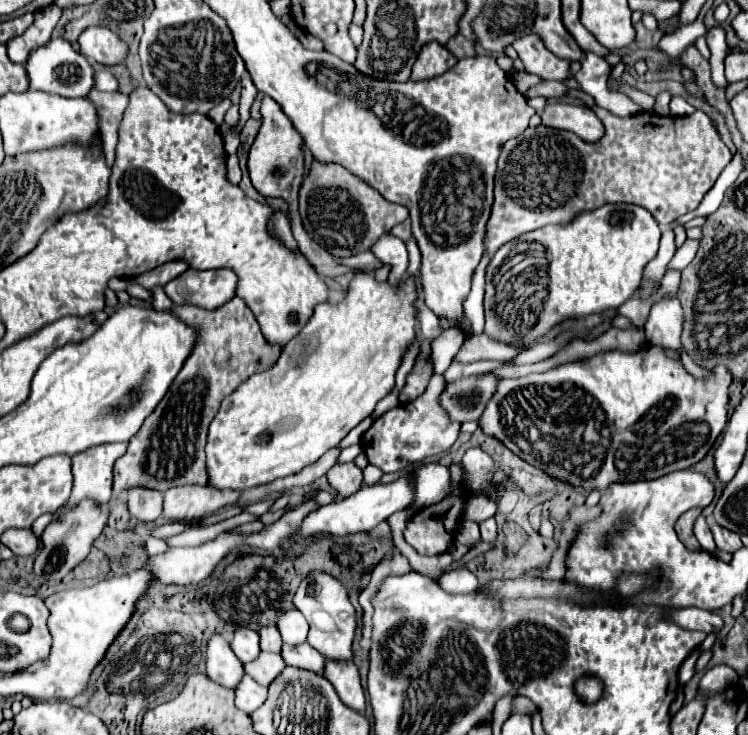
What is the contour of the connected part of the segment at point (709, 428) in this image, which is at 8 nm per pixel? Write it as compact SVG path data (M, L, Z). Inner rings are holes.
M646 345L634 353L606 351L560 365L546 373L500 381L478 423L484 433L492 433L526 463L564 483L584 487L586 491L606 489L618 481L634 483L658 479L666 473L688 469L698 463L712 449L716 437L724 429L732 375L724 367L712 371L714 377L708 381L694 379L680 361L668 359L664 351L654 345Z

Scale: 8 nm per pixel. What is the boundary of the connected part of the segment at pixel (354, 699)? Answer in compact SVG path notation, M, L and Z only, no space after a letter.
M326 661L324 677L334 685L344 705L358 713L366 711L366 697L360 683L360 673L352 661Z

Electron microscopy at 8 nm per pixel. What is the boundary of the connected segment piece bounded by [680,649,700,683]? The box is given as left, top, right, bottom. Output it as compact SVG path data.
M696 649L696 651L692 651L692 653L688 655L688 659L682 663L682 667L680 667L680 681L682 681L682 683L688 683L688 681L694 677L698 657L700 657L700 651Z

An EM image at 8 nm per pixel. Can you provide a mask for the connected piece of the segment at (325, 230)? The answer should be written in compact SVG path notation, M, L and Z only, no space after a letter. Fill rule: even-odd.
M312 161L310 173L302 181L298 213L308 237L334 257L368 251L382 233L408 217L408 209L404 209L404 205L386 201L374 187L352 175L342 165L320 161Z

